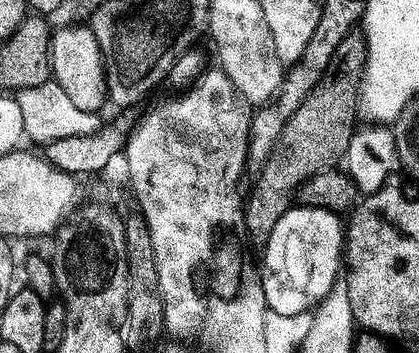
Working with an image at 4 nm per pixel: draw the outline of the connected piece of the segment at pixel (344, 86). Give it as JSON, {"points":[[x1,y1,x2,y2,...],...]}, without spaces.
{"points":[[362,33,350,34,334,53,334,59,326,69,325,76,318,82,317,88,306,98,305,104,294,114,292,120,285,126,285,131,278,138,269,160,260,169,259,180,245,206,245,221,252,244,259,250,266,249,274,228,280,220,293,208,299,188,305,180,319,175,323,171,334,169,345,159,352,136,359,122,359,96,368,58,367,40]]}

